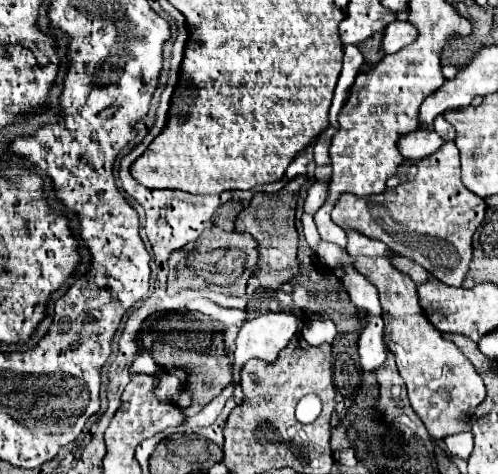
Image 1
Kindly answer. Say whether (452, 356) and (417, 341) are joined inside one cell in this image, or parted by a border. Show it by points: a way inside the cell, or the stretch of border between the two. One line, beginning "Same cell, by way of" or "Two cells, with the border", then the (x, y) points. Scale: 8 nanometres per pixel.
Same cell, by way of (434, 353)

